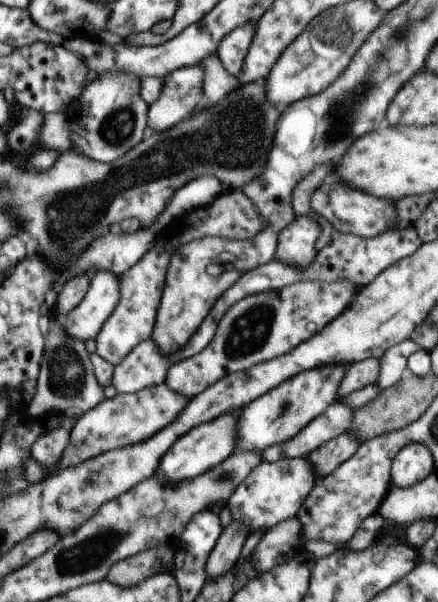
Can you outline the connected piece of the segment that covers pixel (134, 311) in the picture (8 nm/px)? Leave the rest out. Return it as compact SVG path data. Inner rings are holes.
M223 190L209 207L200 207L191 214L177 216L170 221L156 235L154 247L134 267L130 267L119 277L121 301L95 339L96 353L108 363L120 366L137 346L152 337L153 330L156 329L157 314L160 311L161 299L164 297L168 279L169 263L173 254L177 253L178 247L206 236L234 241L254 239L266 227L266 221L256 211L258 209L254 209L254 203L246 193L242 193L242 190Z

